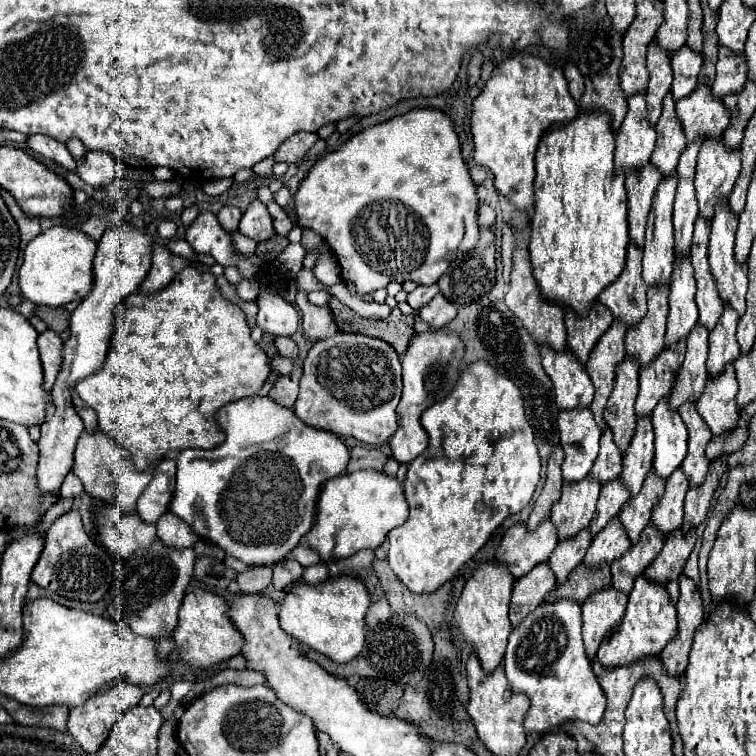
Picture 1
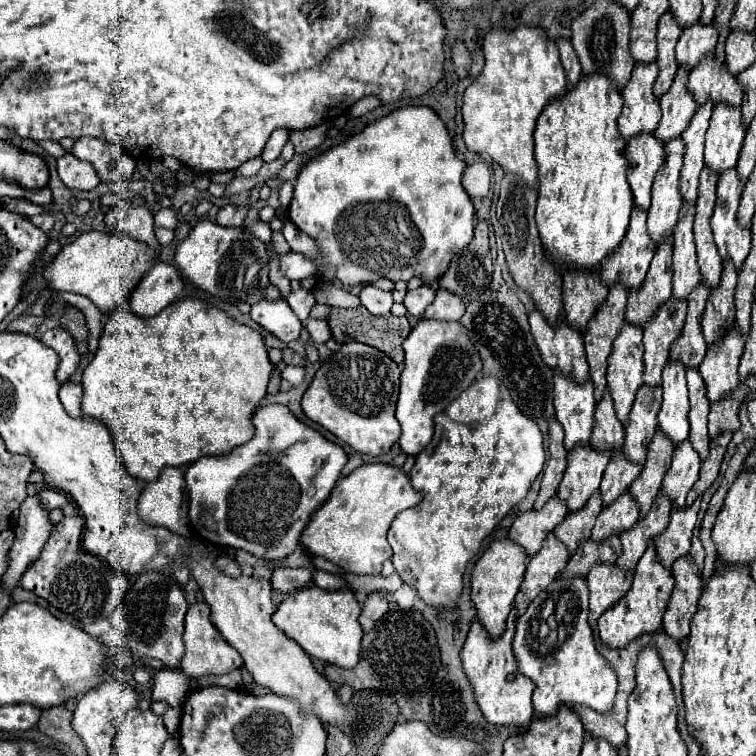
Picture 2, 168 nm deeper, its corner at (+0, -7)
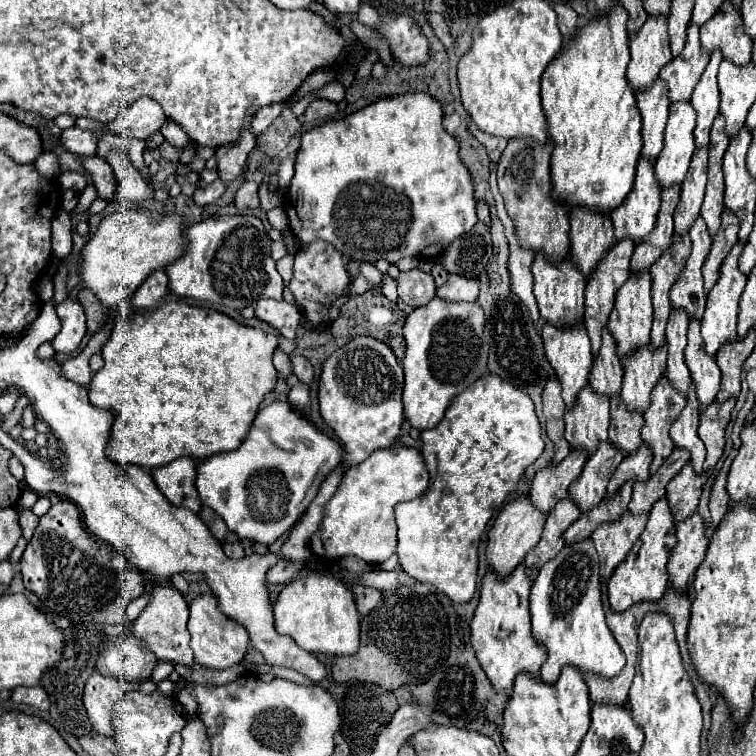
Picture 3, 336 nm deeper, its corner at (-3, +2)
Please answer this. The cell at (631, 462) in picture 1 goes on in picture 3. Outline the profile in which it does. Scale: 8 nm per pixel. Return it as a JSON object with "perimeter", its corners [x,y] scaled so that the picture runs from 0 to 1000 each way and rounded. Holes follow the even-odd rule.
{"perimeter":[[[860,456],[836,472],[833,480],[825,478],[825,507],[823,507],[823,530],[825,536],[852,549],[862,530],[862,517],[868,507],[881,493],[881,456],[870,467],[860,467]]]}

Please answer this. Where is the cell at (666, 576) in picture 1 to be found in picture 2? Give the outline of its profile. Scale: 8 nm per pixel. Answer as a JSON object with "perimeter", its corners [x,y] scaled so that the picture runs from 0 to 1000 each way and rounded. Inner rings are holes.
{"perimeter":[[[919,661],[914,669],[903,669],[903,672],[890,669],[885,696],[872,709],[872,717],[866,717],[869,735],[877,749],[888,751],[888,746],[898,735],[906,735],[911,730],[914,706],[917,706],[919,690],[922,690],[922,677],[925,677],[925,661]]]}

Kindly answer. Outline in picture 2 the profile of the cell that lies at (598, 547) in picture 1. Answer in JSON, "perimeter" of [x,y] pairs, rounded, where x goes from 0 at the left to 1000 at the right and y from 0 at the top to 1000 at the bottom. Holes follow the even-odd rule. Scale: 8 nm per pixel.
{"perimeter":[[[835,651],[824,653],[824,659],[816,659],[808,664],[808,669],[800,669],[792,677],[792,685],[784,696],[784,712],[792,717],[808,706],[821,706],[824,701],[835,698],[845,685],[845,669],[840,669],[840,659],[835,659]]]}

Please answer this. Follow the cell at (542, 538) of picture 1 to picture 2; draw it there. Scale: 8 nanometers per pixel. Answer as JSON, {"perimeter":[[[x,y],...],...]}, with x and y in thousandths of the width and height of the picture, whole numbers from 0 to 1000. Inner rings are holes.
{"perimeter":[[[729,656],[718,672],[697,675],[681,685],[673,709],[676,714],[687,717],[700,735],[708,735],[724,712],[724,706],[750,683],[750,669],[739,664],[739,656]]]}

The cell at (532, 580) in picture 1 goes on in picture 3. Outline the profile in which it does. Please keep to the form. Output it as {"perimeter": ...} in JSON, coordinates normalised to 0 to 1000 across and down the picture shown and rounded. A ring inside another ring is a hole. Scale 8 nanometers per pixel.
{"perimeter":[[[749,657],[749,663],[741,663],[741,668],[735,668],[725,679],[725,687],[720,692],[720,702],[717,702],[714,718],[693,739],[696,763],[701,769],[706,769],[712,763],[712,758],[714,758],[720,745],[733,739],[743,729],[743,724],[746,724],[746,705],[751,702],[751,697],[765,684],[767,684],[767,676],[751,657]]]}

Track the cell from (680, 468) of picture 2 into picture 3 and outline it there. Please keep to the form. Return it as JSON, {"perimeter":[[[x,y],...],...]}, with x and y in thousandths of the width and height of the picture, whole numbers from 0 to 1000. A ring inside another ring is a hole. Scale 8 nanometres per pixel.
{"perimeter":[[[913,512],[910,536],[902,541],[899,552],[886,565],[886,581],[892,583],[892,589],[897,594],[905,594],[913,599],[913,615],[918,618],[921,626],[929,626],[929,612],[931,612],[934,597],[931,597],[931,586],[926,583],[926,578],[921,573],[923,560],[926,560],[926,541],[923,541],[923,530],[918,525],[918,512]]]}

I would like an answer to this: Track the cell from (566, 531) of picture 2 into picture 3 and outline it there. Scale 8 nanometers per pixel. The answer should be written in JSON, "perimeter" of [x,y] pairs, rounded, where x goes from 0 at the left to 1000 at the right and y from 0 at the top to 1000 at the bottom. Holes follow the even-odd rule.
{"perimeter":[[[802,586],[786,599],[786,604],[780,604],[780,610],[775,610],[767,634],[759,636],[751,652],[767,679],[778,679],[799,660],[802,642],[823,607],[823,599],[812,599],[812,591]]]}

